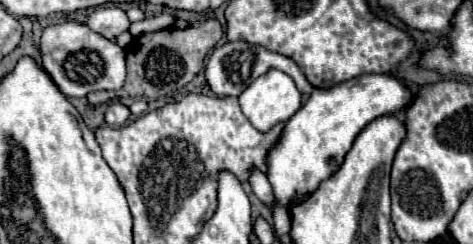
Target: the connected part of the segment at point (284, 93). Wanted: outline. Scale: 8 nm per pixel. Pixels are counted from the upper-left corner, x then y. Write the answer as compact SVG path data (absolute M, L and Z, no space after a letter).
M270 69L250 83L240 95L242 113L258 131L268 131L280 121L288 121L302 105L302 95L292 77Z

